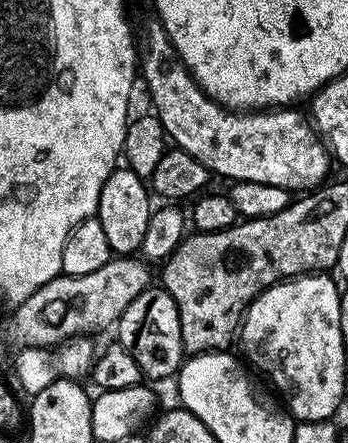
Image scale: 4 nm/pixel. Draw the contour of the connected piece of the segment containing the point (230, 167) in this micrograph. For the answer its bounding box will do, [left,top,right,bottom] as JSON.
[136,20,332,192]

